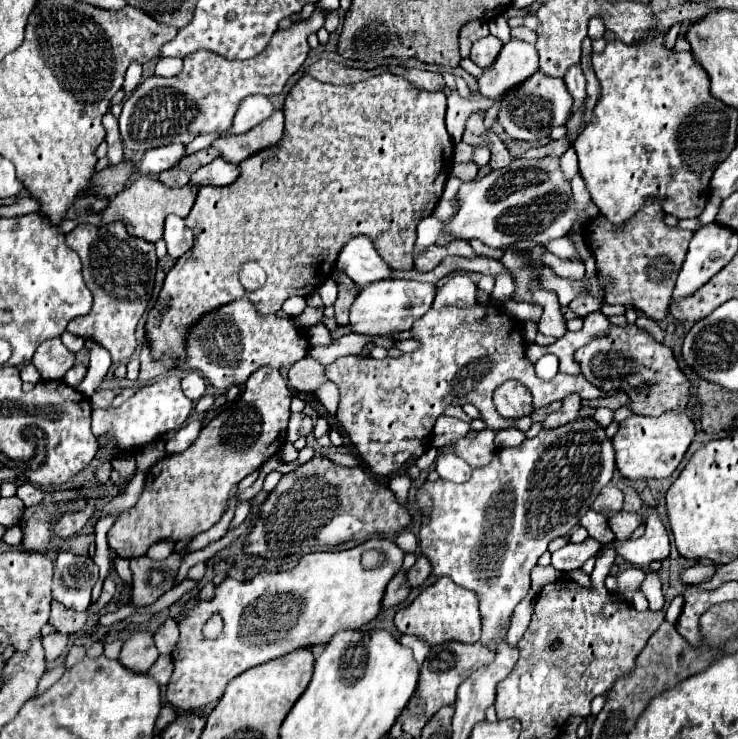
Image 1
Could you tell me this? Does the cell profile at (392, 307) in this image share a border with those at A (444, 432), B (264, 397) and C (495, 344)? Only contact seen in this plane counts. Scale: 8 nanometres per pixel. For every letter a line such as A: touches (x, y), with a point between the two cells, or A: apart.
A: apart
B: apart
C: touches (419, 318)

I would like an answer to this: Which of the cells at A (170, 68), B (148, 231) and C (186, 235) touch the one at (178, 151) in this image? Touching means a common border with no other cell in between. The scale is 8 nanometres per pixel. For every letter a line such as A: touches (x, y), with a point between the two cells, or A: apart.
A: apart
B: touches (149, 175)
C: apart

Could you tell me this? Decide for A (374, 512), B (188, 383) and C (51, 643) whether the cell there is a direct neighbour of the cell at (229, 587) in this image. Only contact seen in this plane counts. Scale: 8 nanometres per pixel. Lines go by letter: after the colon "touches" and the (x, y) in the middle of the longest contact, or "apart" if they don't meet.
A: touches (384, 536)
B: apart
C: apart

